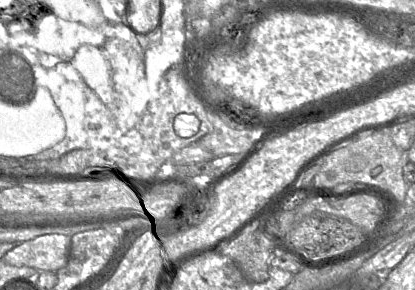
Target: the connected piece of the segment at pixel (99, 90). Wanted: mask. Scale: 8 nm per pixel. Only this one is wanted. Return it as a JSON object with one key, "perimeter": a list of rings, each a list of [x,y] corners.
{"perimeter":[[[84,44],[77,49],[73,57],[69,60],[61,60],[51,54],[48,54],[46,59],[40,59],[39,62],[42,67],[50,69],[59,65],[57,61],[69,62],[69,67],[71,67],[72,71],[84,78],[84,81],[87,82],[87,84],[94,90],[103,103],[114,111],[115,92],[111,82],[110,69],[106,57],[98,47],[90,44]]]}

